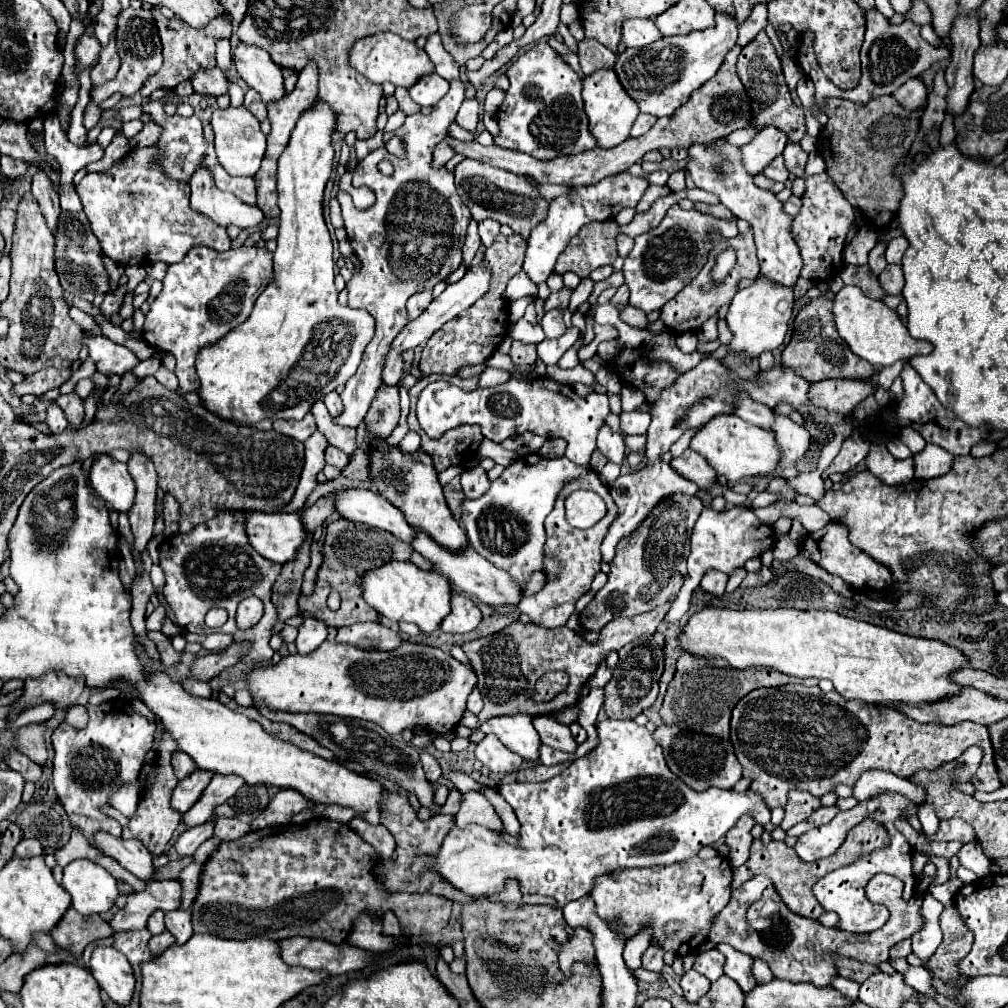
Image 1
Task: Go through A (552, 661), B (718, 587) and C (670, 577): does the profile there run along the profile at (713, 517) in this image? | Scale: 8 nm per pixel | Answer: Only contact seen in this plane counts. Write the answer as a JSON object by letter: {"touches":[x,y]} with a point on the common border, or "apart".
{"A":{"touches":[669,608]},"B":{"touches":[712,569]},"C":{"touches":[689,552]}}

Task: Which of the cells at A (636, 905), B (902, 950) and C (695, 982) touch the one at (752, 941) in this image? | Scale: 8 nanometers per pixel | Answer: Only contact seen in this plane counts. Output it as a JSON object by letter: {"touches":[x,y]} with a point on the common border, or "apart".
{"A":{"touches":[717,914]},"B":{"touches":[896,943]},"C":"apart"}

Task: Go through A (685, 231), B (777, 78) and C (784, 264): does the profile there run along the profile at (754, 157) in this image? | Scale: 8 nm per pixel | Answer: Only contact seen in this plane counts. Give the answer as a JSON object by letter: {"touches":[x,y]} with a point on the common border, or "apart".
{"A":"apart","B":{"touches":[777,129]},"C":{"touches":[742,165]}}

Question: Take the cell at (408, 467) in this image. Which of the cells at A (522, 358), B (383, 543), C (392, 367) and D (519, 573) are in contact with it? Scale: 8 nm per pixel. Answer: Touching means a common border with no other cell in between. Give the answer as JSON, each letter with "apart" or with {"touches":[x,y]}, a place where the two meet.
{"A":"apart","B":"apart","C":"apart","D":{"touches":[465,533]}}

